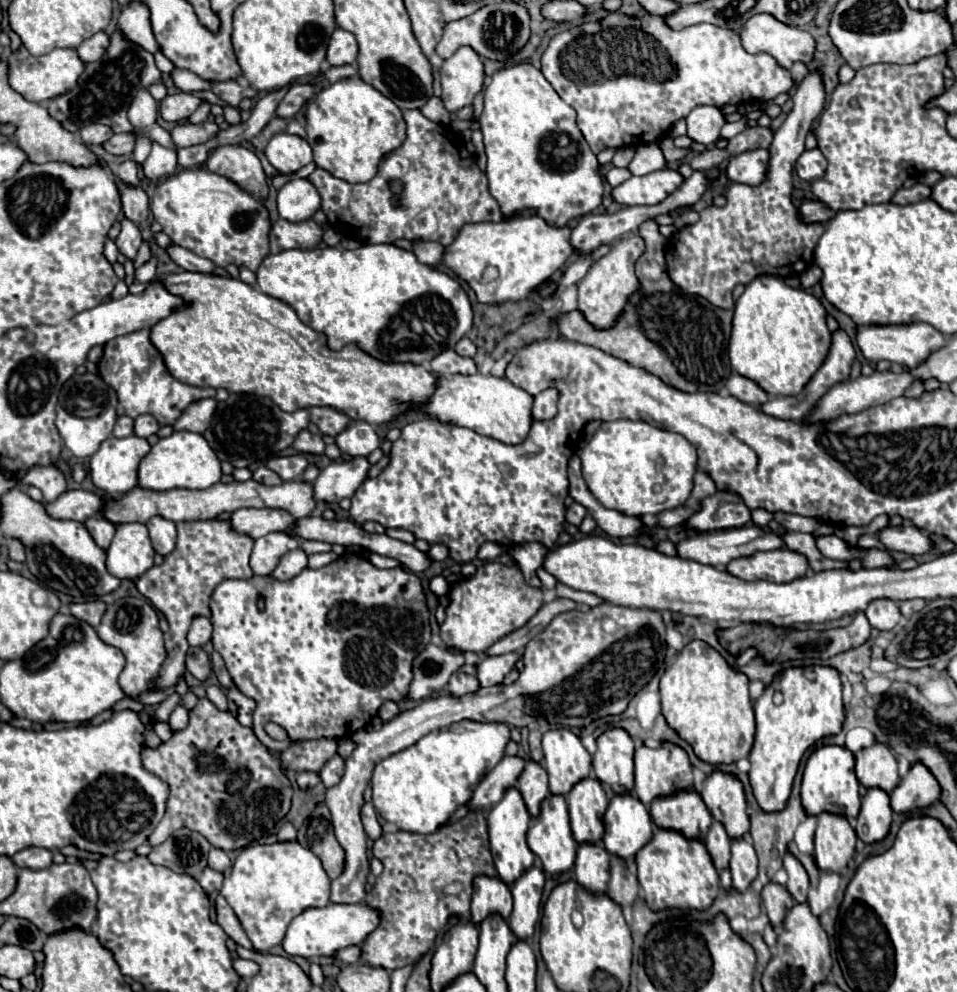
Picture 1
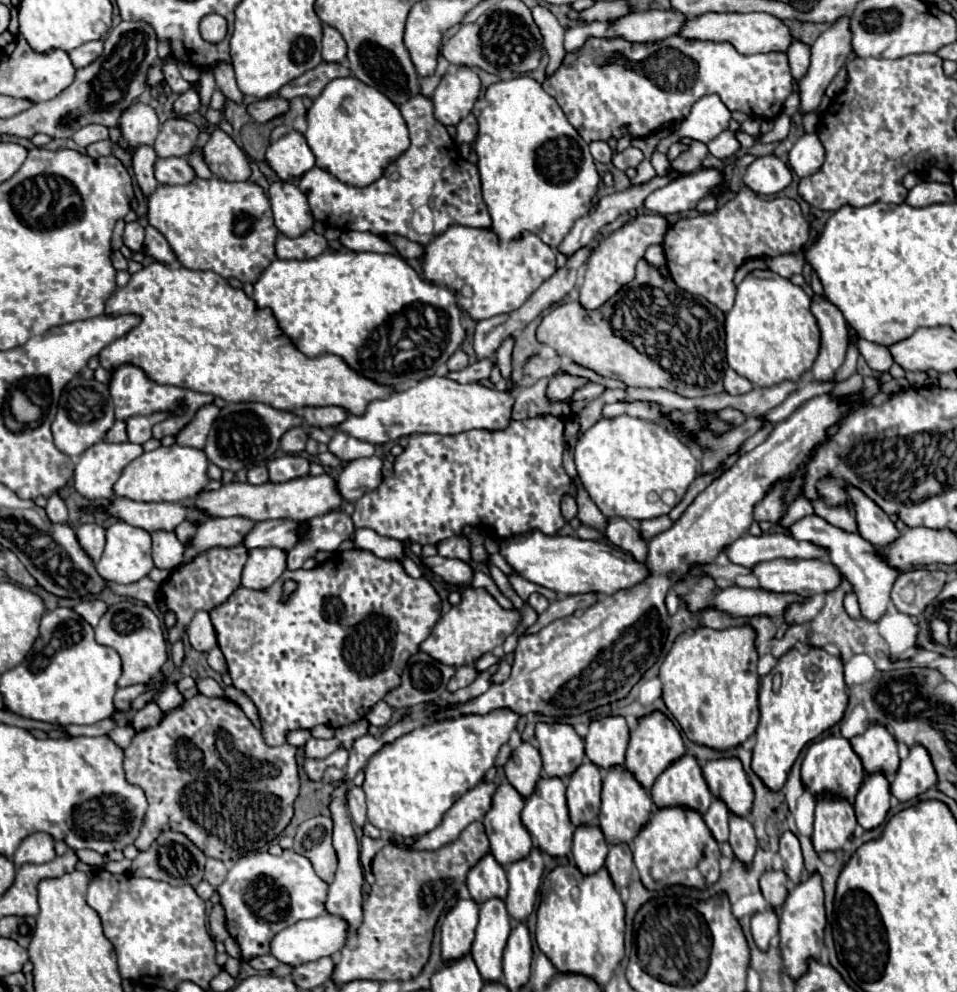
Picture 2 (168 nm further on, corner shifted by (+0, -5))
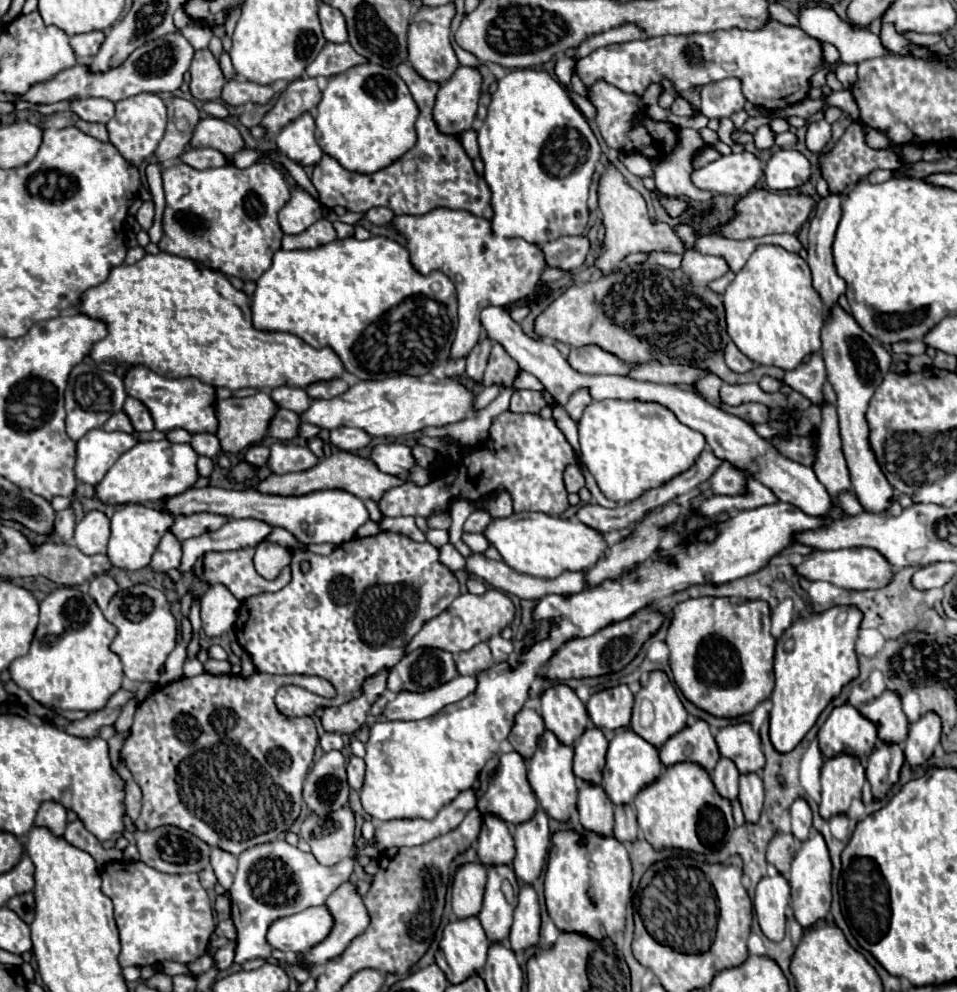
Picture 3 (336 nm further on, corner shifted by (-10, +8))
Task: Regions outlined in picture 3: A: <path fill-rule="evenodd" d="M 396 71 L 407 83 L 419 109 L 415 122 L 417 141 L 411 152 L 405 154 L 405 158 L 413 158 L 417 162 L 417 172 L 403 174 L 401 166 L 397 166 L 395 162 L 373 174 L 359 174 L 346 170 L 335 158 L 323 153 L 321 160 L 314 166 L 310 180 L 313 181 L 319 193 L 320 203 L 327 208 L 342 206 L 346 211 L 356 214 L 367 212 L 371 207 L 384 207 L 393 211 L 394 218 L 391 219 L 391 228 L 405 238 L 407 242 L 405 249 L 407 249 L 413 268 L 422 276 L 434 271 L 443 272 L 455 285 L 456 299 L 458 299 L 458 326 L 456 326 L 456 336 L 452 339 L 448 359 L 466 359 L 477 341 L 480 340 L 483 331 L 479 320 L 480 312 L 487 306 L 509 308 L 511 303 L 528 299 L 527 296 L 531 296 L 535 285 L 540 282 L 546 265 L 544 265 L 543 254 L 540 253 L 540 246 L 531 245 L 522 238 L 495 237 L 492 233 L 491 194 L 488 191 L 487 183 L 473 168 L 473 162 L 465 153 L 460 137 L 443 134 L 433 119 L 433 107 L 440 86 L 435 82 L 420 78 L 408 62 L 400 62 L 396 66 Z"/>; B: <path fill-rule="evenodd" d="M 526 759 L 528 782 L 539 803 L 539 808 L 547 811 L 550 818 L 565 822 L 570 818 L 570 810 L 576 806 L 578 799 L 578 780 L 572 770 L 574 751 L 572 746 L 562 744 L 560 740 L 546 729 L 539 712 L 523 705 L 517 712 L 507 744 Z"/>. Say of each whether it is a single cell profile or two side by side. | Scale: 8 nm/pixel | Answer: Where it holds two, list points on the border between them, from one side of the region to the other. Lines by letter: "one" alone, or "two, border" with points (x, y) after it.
A: two, border (394, 215), (425, 213), (433, 207), (442, 206), (464, 209), (489, 220)
B: two, border (546, 729), (535, 741), (535, 748), (526, 759)

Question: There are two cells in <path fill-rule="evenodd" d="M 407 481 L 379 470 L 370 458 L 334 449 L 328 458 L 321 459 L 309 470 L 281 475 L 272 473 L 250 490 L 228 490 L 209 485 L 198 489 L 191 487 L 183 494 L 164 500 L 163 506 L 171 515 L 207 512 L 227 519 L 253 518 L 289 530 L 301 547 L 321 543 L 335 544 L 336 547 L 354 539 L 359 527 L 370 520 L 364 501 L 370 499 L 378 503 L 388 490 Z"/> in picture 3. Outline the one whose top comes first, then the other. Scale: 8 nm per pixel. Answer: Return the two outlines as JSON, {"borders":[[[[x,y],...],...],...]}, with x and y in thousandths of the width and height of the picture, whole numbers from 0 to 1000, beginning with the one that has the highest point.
{"borders":[[[[349,453],[343,462],[335,463],[327,472],[317,476],[303,476],[294,479],[284,477],[279,483],[271,485],[266,493],[270,496],[290,498],[290,500],[313,500],[332,494],[354,493],[363,494],[363,496],[367,496],[367,498],[374,500],[379,505],[387,503],[389,506],[395,507],[405,494],[415,492],[425,485],[426,483],[396,474],[395,470],[387,462],[378,462],[370,456]]],[[[216,491],[194,494],[180,502],[171,504],[172,515],[179,519],[204,518],[216,516],[230,518],[237,523],[264,522],[277,526],[284,531],[294,531],[302,534],[315,551],[320,548],[346,547],[351,550],[365,546],[372,541],[372,536],[383,524],[387,524],[386,515],[380,505],[363,494],[332,494],[313,500],[290,500],[277,498],[269,493],[242,494],[228,491]]]]}

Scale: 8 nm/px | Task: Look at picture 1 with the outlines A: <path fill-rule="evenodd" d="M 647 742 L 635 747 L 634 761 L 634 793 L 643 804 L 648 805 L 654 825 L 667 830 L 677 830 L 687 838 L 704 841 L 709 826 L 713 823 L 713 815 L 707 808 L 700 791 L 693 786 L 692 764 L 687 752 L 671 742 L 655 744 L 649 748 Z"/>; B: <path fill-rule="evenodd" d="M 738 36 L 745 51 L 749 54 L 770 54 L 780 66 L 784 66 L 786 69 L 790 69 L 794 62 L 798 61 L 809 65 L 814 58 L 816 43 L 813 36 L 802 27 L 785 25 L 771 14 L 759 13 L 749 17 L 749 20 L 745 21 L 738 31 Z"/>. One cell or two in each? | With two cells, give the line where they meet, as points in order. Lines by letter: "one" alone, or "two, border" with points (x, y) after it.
A: two, border (692, 787), (679, 788), (671, 793), (657, 795), (647, 804)
B: one

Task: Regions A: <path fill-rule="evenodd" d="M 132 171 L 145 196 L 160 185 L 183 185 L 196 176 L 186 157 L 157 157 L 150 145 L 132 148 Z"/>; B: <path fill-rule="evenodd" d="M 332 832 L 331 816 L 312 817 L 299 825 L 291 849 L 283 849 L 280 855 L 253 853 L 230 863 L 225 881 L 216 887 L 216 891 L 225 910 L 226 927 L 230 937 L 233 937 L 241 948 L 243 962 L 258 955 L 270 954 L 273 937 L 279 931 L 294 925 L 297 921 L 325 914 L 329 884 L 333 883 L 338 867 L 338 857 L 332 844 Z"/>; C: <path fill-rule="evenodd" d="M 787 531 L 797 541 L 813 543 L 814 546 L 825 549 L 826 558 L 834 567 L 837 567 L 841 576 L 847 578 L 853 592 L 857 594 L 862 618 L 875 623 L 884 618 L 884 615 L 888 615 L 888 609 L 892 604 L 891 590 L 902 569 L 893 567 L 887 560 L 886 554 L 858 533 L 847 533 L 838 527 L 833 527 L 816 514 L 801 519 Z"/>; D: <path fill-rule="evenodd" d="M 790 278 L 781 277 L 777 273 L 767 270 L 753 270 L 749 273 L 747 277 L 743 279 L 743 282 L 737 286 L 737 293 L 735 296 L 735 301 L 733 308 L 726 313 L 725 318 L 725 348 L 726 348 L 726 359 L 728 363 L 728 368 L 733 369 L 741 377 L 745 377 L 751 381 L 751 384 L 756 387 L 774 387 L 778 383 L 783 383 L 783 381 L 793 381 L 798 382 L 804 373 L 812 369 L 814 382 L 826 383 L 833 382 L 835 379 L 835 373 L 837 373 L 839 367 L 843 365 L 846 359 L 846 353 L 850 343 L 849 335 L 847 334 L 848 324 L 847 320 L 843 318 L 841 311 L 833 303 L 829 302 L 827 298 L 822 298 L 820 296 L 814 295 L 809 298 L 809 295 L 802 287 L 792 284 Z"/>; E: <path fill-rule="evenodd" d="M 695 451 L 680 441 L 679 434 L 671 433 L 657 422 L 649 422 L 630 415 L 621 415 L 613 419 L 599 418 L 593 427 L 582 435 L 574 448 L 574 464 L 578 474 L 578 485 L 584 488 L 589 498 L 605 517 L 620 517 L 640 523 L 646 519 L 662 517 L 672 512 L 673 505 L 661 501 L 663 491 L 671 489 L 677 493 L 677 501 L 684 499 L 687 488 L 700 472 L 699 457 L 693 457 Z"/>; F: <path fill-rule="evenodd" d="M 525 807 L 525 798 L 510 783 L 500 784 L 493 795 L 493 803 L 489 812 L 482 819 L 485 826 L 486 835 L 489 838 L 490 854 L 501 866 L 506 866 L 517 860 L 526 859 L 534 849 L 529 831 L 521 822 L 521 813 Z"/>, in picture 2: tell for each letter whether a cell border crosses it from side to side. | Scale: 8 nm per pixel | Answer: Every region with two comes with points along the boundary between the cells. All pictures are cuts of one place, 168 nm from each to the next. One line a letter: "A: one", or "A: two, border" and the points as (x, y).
A: two, border (158, 157), (153, 163), (153, 174), (158, 183)
B: two, border (291, 848), (302, 854), (328, 884)
C: one
D: two, border (812, 298), (810, 300), (810, 310), (818, 324), (820, 333), (820, 346), (812, 368)
E: one
F: one

